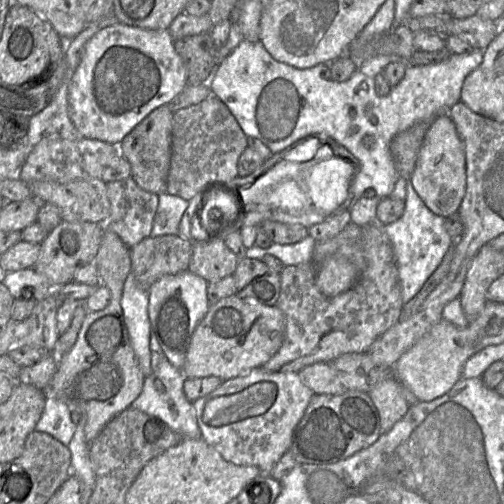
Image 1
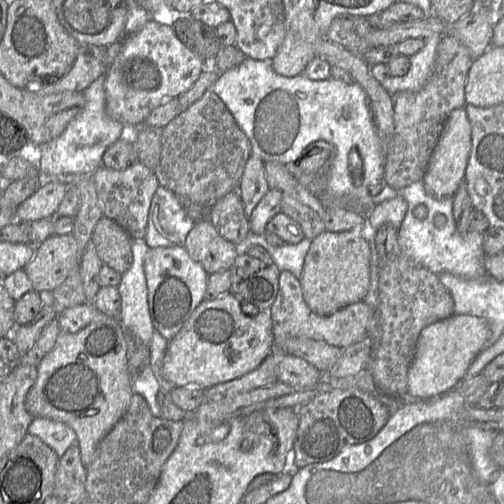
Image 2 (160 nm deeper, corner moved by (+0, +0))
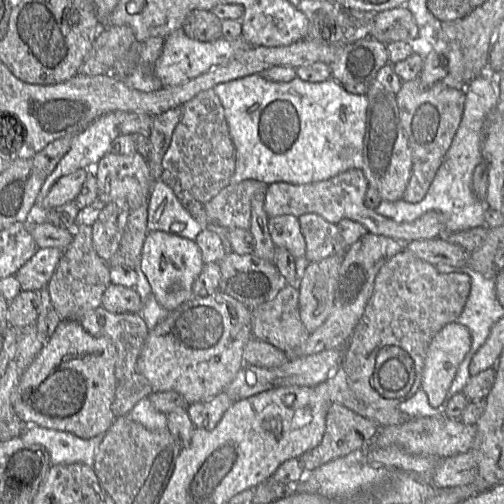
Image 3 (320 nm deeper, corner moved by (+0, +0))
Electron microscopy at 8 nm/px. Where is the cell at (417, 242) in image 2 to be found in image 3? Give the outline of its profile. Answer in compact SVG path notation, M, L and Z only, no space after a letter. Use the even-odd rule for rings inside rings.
M481 74L465 88L466 98L459 127L454 135L451 146L438 168L434 179L425 195L417 203L404 200L382 200L376 209L378 214L397 223L412 222L428 211L440 212L445 218L445 234L485 226L485 210L489 207L480 201L473 192L472 179L476 166L482 158L482 134L488 114L497 109L499 102L499 85L496 76Z

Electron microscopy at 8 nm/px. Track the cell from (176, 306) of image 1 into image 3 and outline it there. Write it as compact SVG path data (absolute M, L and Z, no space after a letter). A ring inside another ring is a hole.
M163 231L148 232L141 252L140 268L157 302L171 312L193 298L192 286L204 262L195 241Z

